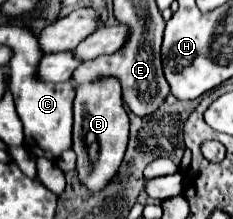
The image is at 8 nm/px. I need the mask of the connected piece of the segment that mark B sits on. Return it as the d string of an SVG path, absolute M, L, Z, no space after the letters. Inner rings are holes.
M119 82L81 84L75 96L75 124L73 124L73 152L77 154L77 176L89 192L101 192L117 176L129 142L129 116L123 108Z

